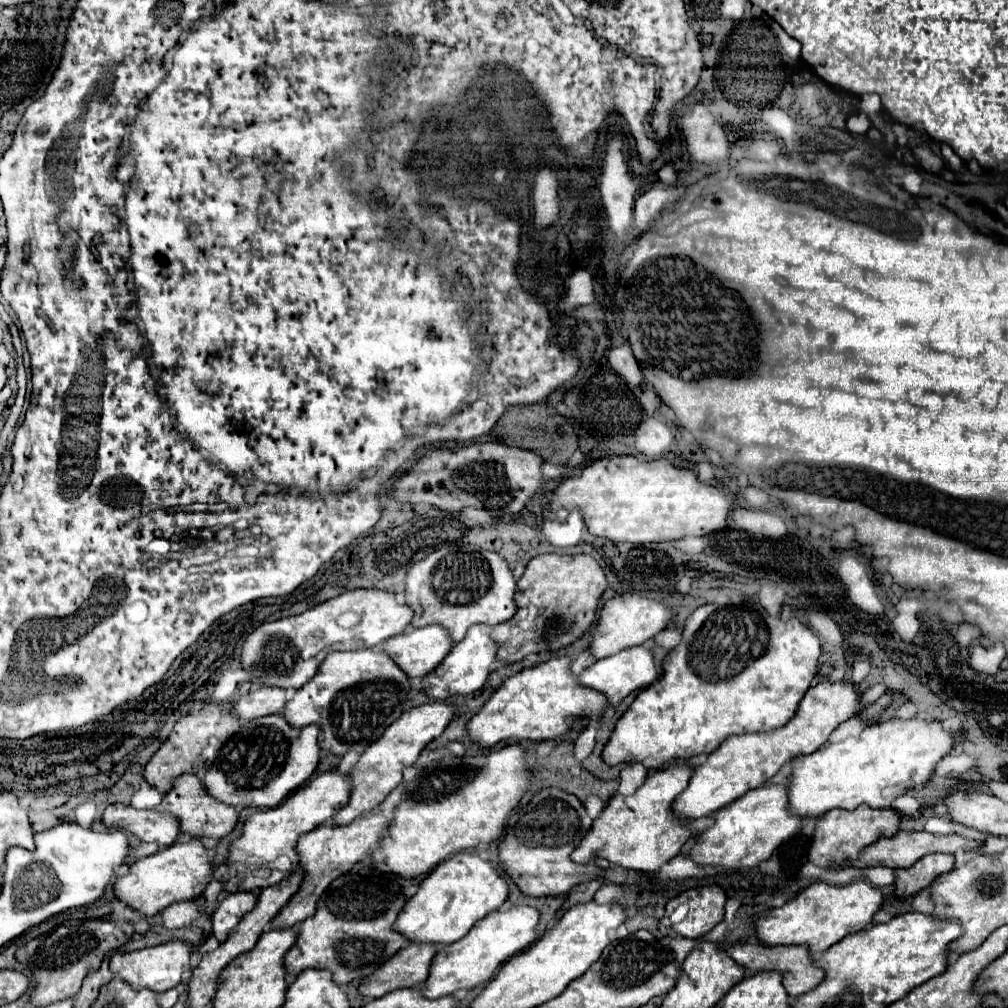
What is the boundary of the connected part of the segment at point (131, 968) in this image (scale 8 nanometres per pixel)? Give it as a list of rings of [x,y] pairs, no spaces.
[[[170,941],[164,945],[140,949],[140,951],[124,951],[124,953],[114,953],[110,957],[110,971],[118,975],[122,981],[132,985],[132,989],[152,989],[156,993],[168,991],[180,983],[182,969],[190,967],[190,951],[182,941]]]

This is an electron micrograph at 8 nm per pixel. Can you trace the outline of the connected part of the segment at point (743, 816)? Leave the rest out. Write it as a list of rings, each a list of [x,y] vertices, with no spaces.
[[[786,785],[758,787],[714,813],[714,825],[698,835],[694,847],[690,849],[690,859],[696,865],[710,865],[722,871],[756,867],[766,861],[782,841],[798,833],[800,823],[800,817],[788,813]]]

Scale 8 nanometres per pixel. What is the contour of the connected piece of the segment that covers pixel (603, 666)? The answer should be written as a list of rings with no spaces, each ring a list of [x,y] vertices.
[[[630,647],[630,649],[624,649],[624,651],[616,653],[616,655],[612,655],[612,657],[596,661],[594,665],[590,665],[588,669],[584,669],[578,675],[578,681],[584,687],[600,691],[606,697],[608,705],[618,705],[632,691],[652,685],[658,677],[660,677],[660,667],[654,663],[652,653],[648,649],[644,649],[644,647]]]

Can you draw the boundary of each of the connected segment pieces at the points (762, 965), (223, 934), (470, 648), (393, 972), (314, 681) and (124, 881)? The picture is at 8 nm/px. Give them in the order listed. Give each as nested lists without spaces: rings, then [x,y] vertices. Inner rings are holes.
[[[724,943],[724,949],[728,949],[728,955],[738,963],[744,965],[748,975],[756,975],[762,971],[778,971],[782,973],[782,983],[788,991],[788,995],[794,999],[798,995],[808,993],[810,989],[814,989],[822,979],[824,973],[822,969],[818,969],[812,961],[812,955],[808,953],[806,945],[776,945],[776,947],[768,947],[768,945],[760,945],[760,943]]]
[[[238,891],[238,893],[230,893],[226,899],[220,901],[216,913],[212,915],[212,929],[214,929],[214,937],[222,943],[226,941],[228,933],[232,927],[236,927],[240,923],[240,919],[252,911],[256,905],[256,895],[250,891]]]
[[[474,625],[472,629],[468,629],[466,637],[450,649],[448,657],[422,679],[420,691],[434,701],[444,701],[452,695],[470,695],[482,689],[484,681],[488,679],[488,673],[490,673],[488,667],[492,665],[494,657],[496,657],[496,645],[490,639],[490,627]]]
[[[410,943],[400,949],[396,957],[390,957],[372,977],[364,977],[358,985],[358,993],[368,999],[382,997],[396,989],[418,987],[428,977],[428,967],[436,955],[436,945],[428,943]]]
[[[358,649],[358,651],[348,651],[348,653],[328,653],[328,657],[320,663],[318,673],[304,685],[300,687],[292,699],[288,699],[288,705],[284,705],[282,715],[288,719],[290,725],[296,725],[296,729],[302,729],[304,725],[320,725],[320,741],[328,753],[334,755],[344,755],[348,751],[362,753],[372,745],[374,741],[380,739],[384,729],[396,721],[402,711],[406,709],[410,693],[410,683],[406,673],[400,671],[400,667],[382,651],[382,649]]]
[[[190,839],[186,843],[174,843],[150,857],[144,857],[130,865],[128,875],[122,875],[114,883],[116,899],[124,901],[130,909],[138,911],[144,917],[156,915],[160,909],[176,903],[190,901],[202,895],[204,887],[212,881],[214,861],[208,857],[208,849],[200,839]]]

